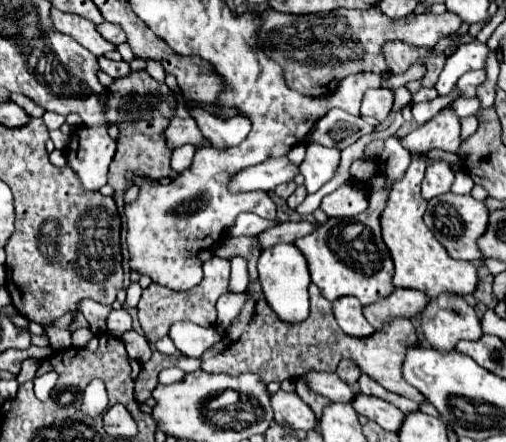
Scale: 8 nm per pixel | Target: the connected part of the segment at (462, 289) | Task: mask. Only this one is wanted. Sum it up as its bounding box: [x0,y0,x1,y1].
[382,161,478,299]

